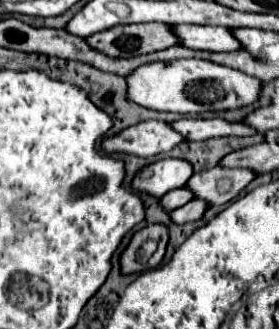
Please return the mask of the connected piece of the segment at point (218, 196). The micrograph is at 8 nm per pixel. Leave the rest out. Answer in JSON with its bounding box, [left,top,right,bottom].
[185,165,255,207]

